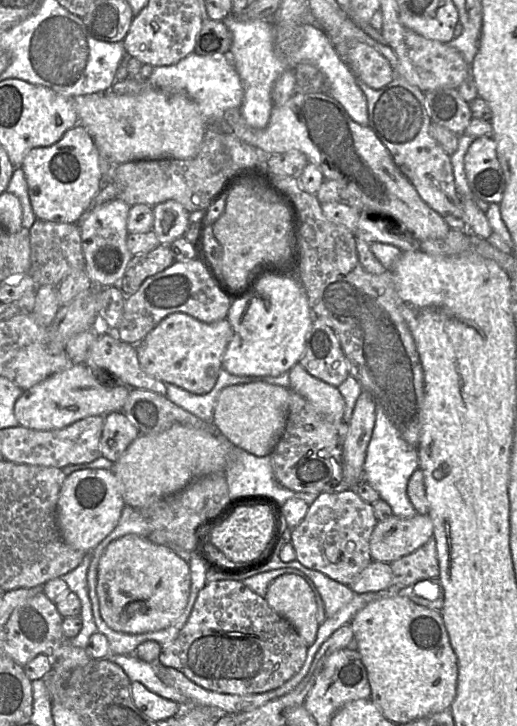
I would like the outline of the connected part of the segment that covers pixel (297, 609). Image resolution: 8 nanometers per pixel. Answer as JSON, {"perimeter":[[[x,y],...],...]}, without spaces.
{"perimeter":[[[286,573],[268,586],[265,600],[311,646],[316,639],[319,623],[313,591],[301,577]]]}

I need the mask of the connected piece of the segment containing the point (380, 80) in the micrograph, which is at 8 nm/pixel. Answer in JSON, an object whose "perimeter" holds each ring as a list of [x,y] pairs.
{"perimeter":[[[358,42],[349,50],[349,57],[362,80],[373,89],[380,89],[392,81],[388,60],[372,46]]]}

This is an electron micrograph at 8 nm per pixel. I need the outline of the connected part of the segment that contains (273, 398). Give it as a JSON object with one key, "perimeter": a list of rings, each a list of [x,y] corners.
{"perimeter":[[[257,381],[225,387],[218,398],[213,424],[217,433],[246,452],[262,457],[270,455],[282,436],[289,411],[289,389]]]}

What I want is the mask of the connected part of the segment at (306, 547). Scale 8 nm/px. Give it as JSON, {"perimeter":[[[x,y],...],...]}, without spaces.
{"perimeter":[[[354,489],[322,492],[309,505],[303,520],[292,529],[296,560],[349,586],[372,561],[369,540],[376,523],[372,504],[363,501]]]}

